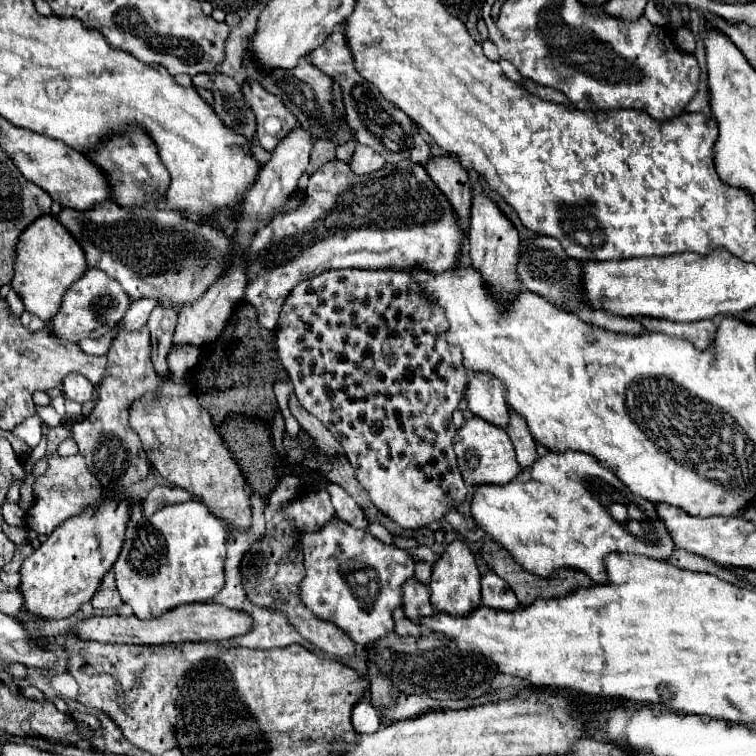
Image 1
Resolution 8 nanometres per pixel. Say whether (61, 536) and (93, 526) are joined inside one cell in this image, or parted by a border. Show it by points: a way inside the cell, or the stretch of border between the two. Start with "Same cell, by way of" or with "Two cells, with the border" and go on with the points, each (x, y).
Same cell, by way of (77, 530)

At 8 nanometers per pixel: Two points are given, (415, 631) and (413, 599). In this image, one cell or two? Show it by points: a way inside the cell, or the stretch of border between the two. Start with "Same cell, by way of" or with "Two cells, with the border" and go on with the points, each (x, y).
Two cells, with the border (401, 606), (403, 607), (406, 617), (410, 619), (410, 621), (413, 621), (417, 624), (421, 624)

